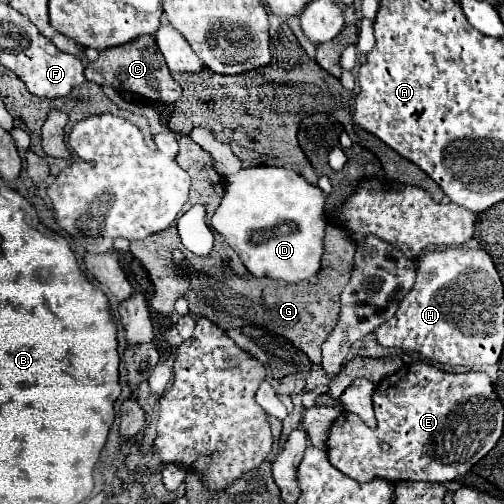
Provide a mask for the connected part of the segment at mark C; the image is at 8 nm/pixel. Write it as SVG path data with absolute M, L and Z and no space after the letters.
M152 34L138 36L118 48L106 48L104 52L100 52L100 58L96 62L86 64L84 76L86 76L86 80L96 82L100 86L112 86L112 88L122 86L122 90L130 90L134 94L140 94L144 98L164 102L164 104L176 102L182 94L182 88L172 78L172 74L164 62L164 56L160 54Z

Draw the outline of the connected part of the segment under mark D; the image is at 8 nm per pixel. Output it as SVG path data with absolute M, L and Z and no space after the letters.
M261 164L242 168L240 172L228 176L224 188L226 190L222 202L208 224L232 246L232 250L240 256L242 264L252 276L266 276L284 282L302 282L318 272L322 258L322 236L326 228L324 192L318 186L308 184L294 170Z

